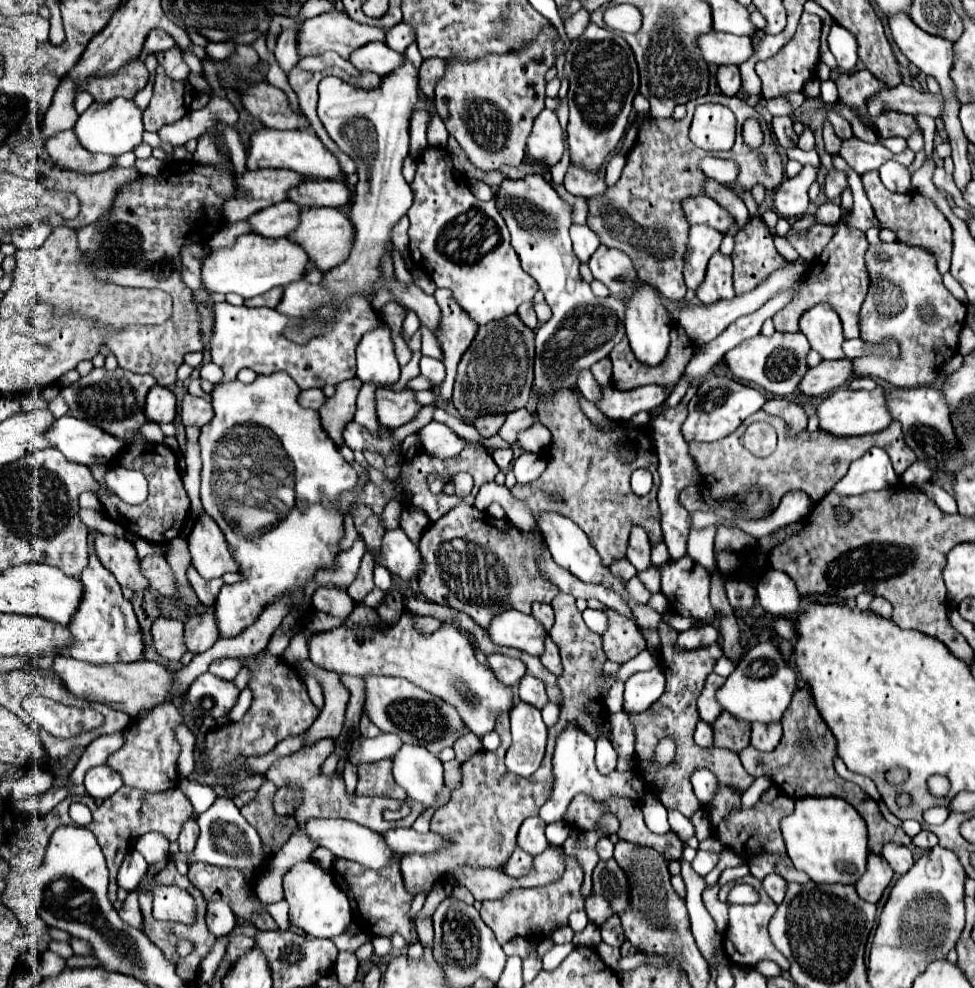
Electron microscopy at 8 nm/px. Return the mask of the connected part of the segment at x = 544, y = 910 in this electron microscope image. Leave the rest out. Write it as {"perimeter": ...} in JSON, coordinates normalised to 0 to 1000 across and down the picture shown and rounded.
{"perimeter":[[[579,867],[579,886],[573,894],[565,894],[559,898],[543,898],[543,900],[524,900],[516,910],[493,916],[493,930],[506,940],[510,952],[514,956],[522,954],[526,948],[545,948],[547,952],[563,950],[569,938],[577,938],[584,934],[584,926],[588,922],[598,922],[600,912],[596,906],[599,882],[586,867]]]}

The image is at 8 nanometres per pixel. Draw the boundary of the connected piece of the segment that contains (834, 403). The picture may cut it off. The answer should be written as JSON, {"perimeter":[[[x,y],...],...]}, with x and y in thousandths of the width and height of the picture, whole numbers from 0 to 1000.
{"perimeter":[[[897,392],[895,396],[873,396],[873,394],[858,394],[854,396],[844,408],[838,412],[840,420],[840,434],[852,438],[852,440],[865,440],[865,442],[875,442],[875,440],[889,440],[889,438],[899,438],[912,432],[914,418],[910,416],[910,404],[908,404],[908,394]]]}

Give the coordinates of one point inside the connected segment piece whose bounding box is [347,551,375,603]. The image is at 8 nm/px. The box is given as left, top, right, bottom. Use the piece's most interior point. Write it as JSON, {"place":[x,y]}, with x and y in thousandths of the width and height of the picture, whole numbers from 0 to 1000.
{"place":[372,591]}

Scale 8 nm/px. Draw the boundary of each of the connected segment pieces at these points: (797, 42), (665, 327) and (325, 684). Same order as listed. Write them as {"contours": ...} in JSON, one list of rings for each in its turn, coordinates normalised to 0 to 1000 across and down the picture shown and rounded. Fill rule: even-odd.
{"contours":[[[[824,11],[813,39],[805,48],[801,48],[801,52],[797,56],[789,58],[787,62],[776,64],[774,72],[783,84],[785,100],[795,100],[805,94],[824,92],[826,84],[836,76],[836,66],[840,62],[840,33],[842,33],[842,19],[838,15],[830,15]]],[[[668,288],[655,290],[643,303],[641,333],[643,333],[643,341],[645,341],[645,347],[647,347],[647,353],[649,353],[651,361],[657,367],[662,367],[662,369],[676,369],[682,363],[684,351],[686,351],[688,321],[686,321],[686,315],[684,315],[682,307],[678,305],[676,295],[672,295],[672,290],[668,290]]],[[[309,669],[307,675],[313,677],[317,683],[323,683],[323,687],[327,689],[331,703],[333,703],[331,720],[327,722],[323,732],[317,736],[317,740],[313,742],[313,756],[321,754],[325,748],[331,748],[331,746],[346,748],[350,738],[352,738],[354,716],[356,716],[356,710],[358,710],[356,695],[350,691],[346,681],[327,677],[319,669]]]]}

